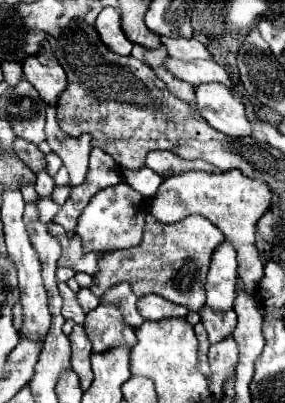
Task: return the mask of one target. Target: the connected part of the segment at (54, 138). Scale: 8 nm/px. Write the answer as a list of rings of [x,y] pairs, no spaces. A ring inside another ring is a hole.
[[[47,107],[45,132],[48,133],[48,144],[62,158],[62,162],[64,162],[68,174],[70,174],[72,186],[80,185],[84,182],[88,170],[88,156],[90,156],[90,150],[92,150],[92,146],[90,146],[92,136],[90,134],[82,134],[78,138],[66,136],[58,128],[56,108]]]

